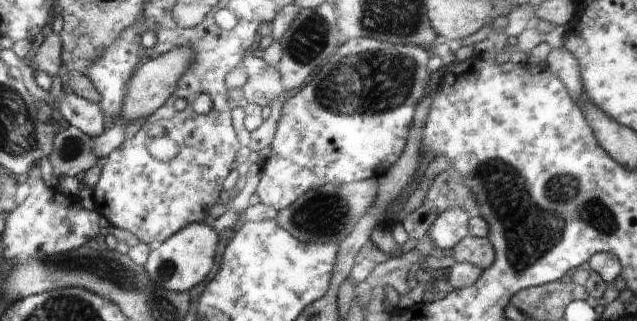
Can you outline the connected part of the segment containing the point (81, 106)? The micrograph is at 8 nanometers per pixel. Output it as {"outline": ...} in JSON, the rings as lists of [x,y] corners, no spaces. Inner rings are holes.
{"outline":[[[63,90],[58,101],[62,116],[78,132],[94,138],[98,138],[104,132],[106,122],[98,103],[91,102],[75,93],[64,96]]]}

